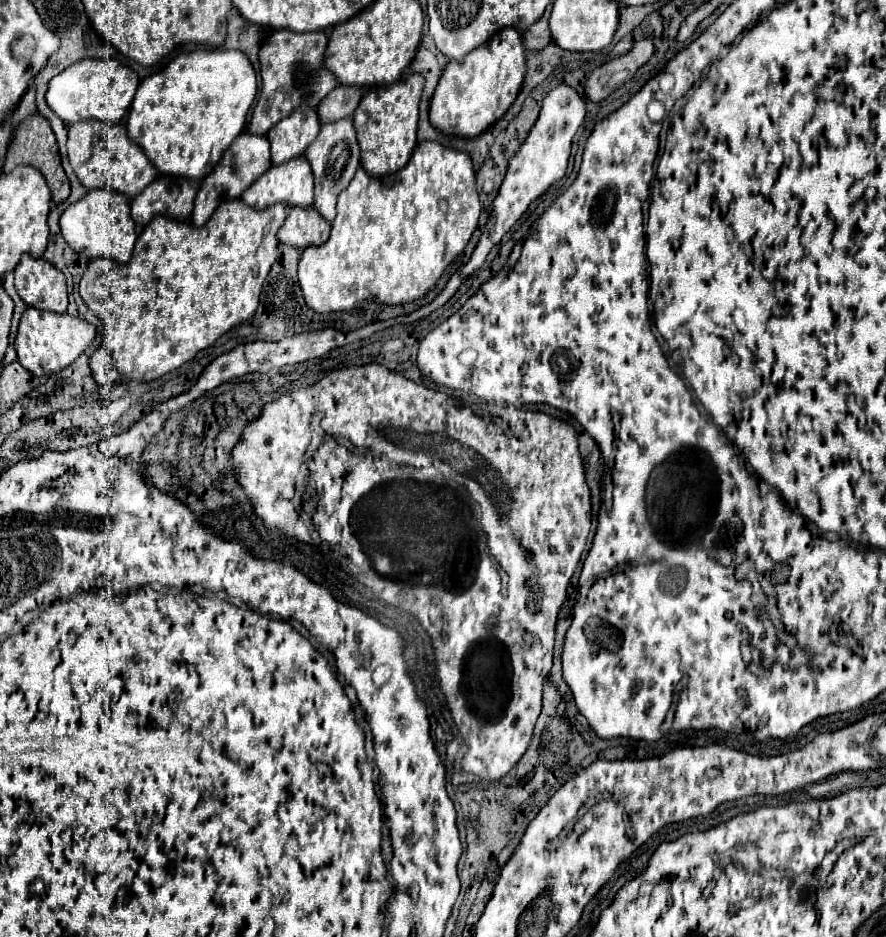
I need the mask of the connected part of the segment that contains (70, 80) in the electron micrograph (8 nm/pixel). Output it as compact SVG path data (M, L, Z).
M85 58L65 68L49 82L47 104L57 112L57 116L67 126L87 118L97 118L107 124L117 124L127 118L137 86L139 86L137 74L127 66L119 64L117 60Z

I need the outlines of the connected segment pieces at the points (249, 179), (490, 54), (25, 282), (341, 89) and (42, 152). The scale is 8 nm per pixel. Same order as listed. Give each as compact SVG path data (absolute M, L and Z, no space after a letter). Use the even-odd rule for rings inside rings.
M243 132L237 136L237 140L225 150L221 156L221 162L213 168L213 172L203 180L197 198L195 198L195 208L193 208L193 224L203 226L213 210L219 206L223 200L231 198L241 198L241 194L271 166L271 154L269 154L269 142L265 136L255 136L249 132Z
M515 28L499 30L489 42L475 48L461 62L451 60L431 98L429 118L435 130L473 138L491 128L515 102L527 72L525 46Z
M23 254L15 268L15 288L23 302L49 312L67 310L65 276L47 260Z
M337 86L327 98L317 106L319 120L325 122L335 122L341 118L351 118L353 110L357 108L359 100L363 96L363 88L359 86Z
M33 114L29 118L25 118L17 126L17 130L13 134L13 140L9 144L9 150L7 150L3 172L11 172L19 164L31 164L33 168L37 168L45 176L45 180L47 180L47 184L51 188L51 194L53 194L53 202L59 204L59 202L67 200L67 196L69 196L69 180L67 180L65 170L61 166L61 158L59 158L59 148L57 148L57 142L55 142L55 134L53 134L53 130L49 126L49 120L41 118L41 114Z

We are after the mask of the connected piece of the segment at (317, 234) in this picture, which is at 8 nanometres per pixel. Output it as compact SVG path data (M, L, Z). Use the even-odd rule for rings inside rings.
M289 208L285 224L279 230L279 242L293 248L323 244L329 238L331 224L313 208Z

